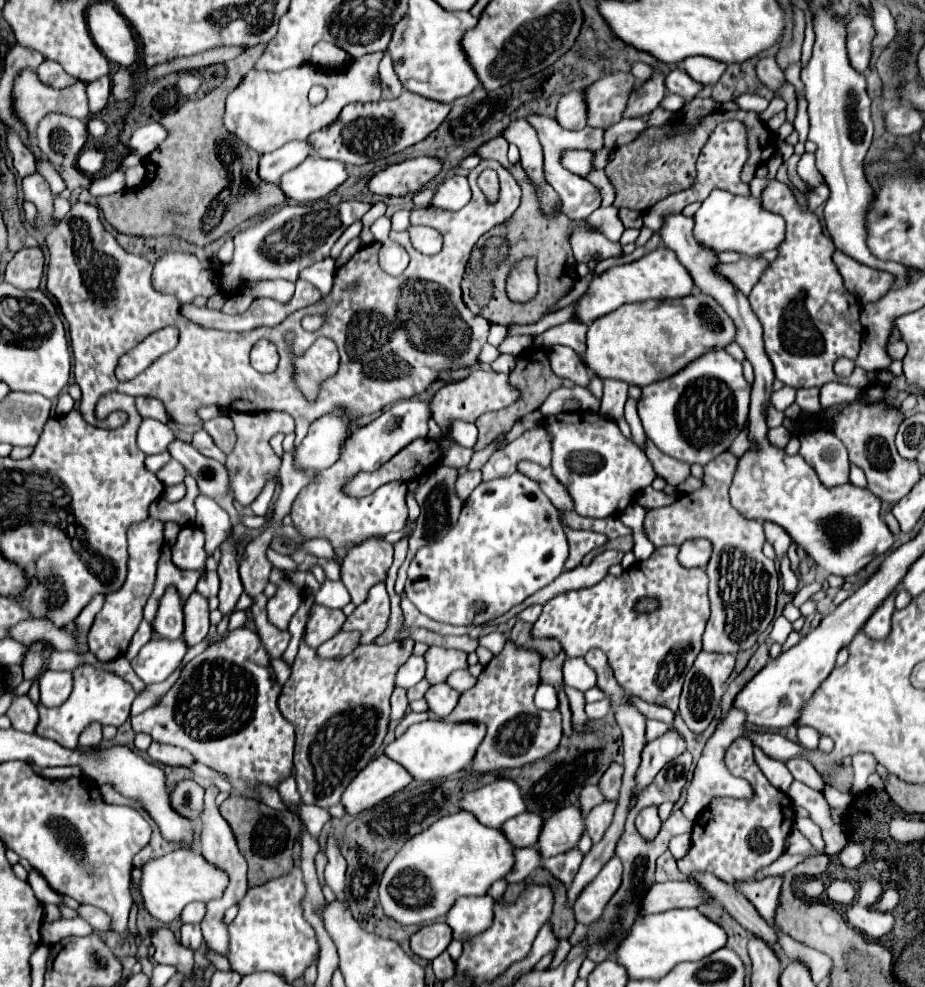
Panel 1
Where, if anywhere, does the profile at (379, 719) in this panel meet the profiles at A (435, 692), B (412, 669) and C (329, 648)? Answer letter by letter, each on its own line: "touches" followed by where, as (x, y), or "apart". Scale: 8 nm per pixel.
A: apart
B: touches (398, 670)
C: touches (323, 657)

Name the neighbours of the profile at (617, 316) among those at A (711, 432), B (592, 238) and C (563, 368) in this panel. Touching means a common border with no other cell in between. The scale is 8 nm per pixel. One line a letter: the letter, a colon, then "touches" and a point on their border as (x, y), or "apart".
A: touches (682, 367)
B: apart
C: touches (584, 364)

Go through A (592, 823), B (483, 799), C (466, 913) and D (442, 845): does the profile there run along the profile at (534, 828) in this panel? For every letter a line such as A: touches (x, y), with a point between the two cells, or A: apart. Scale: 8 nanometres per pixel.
A: apart
B: touches (511, 818)
C: apart
D: touches (506, 838)

